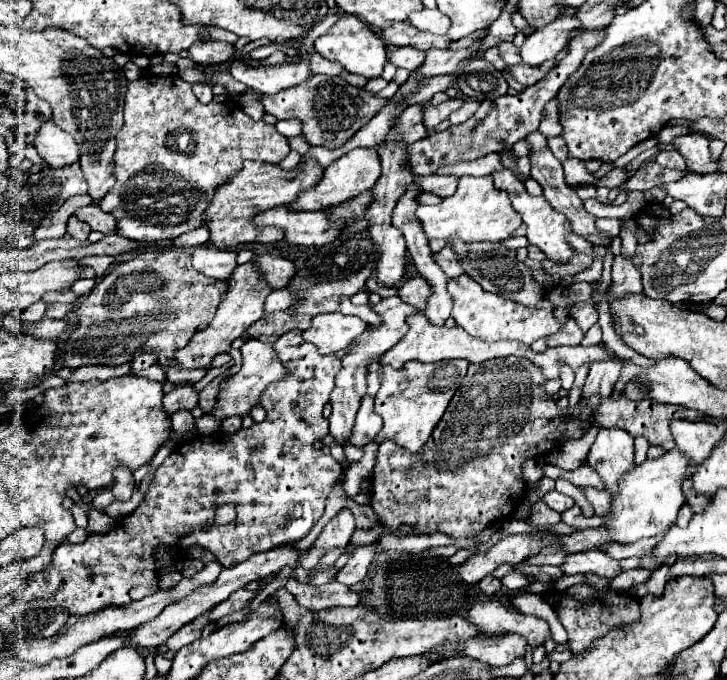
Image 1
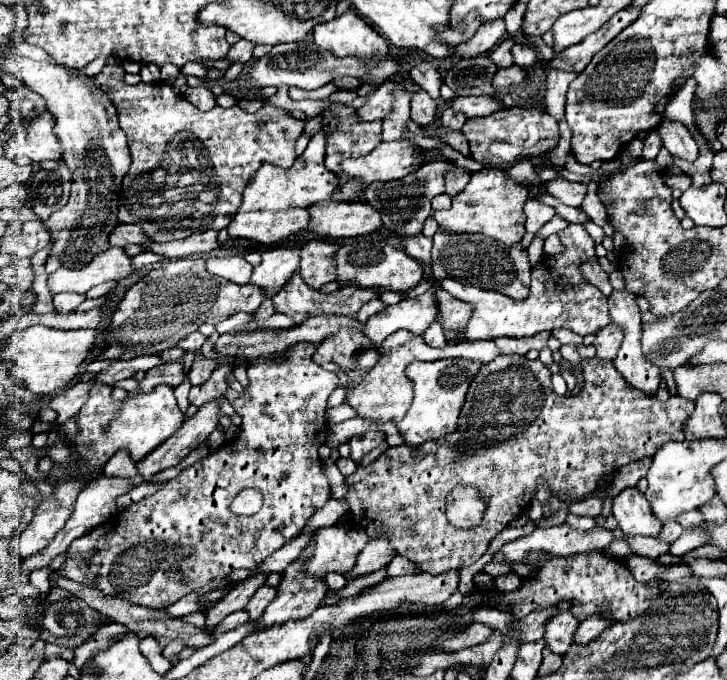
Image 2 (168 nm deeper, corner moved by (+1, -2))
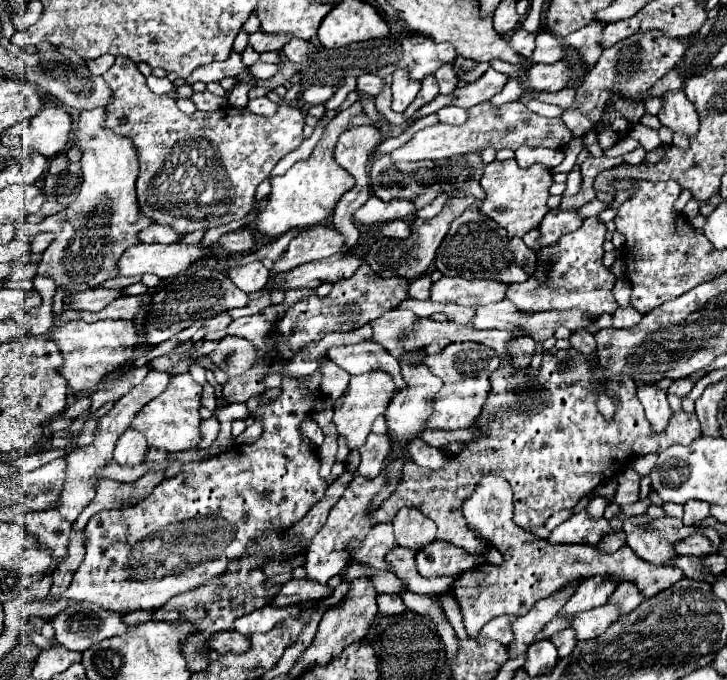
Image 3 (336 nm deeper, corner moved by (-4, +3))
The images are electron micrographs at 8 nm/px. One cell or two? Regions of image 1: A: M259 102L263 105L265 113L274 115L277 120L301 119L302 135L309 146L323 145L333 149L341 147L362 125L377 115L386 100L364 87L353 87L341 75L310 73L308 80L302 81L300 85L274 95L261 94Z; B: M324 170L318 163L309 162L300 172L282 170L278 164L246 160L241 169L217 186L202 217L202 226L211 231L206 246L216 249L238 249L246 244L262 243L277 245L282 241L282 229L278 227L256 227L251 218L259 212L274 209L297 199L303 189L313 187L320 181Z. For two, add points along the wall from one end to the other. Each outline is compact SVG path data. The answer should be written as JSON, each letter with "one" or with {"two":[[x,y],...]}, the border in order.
{"A":"one","B":"one"}

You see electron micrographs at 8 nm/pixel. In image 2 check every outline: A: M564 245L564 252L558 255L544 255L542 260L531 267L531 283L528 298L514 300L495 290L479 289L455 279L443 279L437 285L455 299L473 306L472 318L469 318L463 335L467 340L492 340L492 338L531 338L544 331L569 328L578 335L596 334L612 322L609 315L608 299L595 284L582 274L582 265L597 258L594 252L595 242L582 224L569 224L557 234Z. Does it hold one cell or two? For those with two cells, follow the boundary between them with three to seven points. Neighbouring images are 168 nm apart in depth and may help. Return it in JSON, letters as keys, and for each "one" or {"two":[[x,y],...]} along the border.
{"A":"one"}

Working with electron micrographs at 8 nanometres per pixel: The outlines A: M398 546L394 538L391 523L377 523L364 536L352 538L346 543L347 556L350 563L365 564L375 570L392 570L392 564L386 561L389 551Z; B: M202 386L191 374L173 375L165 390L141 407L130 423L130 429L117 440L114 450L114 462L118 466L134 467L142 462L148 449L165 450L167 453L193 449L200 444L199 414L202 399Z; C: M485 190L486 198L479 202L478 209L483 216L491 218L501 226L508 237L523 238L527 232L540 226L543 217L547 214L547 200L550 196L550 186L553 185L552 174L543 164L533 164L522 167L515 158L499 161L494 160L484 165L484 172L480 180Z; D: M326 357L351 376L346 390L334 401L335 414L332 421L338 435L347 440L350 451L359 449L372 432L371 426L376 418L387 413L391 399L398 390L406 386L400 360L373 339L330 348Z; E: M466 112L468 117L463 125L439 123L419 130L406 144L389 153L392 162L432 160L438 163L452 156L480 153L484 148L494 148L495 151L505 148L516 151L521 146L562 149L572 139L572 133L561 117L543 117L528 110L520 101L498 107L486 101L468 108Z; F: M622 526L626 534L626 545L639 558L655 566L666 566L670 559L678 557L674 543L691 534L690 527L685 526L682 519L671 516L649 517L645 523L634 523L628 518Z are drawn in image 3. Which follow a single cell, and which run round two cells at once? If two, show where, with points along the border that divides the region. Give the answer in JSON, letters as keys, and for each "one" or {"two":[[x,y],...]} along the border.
{"A":"one","B":{"two":[[130,429],[136,430],[145,439],[145,444],[148,448]]},"C":"one","D":{"two":[[351,376],[362,374],[371,369],[382,369],[391,375],[392,382],[397,390]]},"E":"one","F":"one"}

